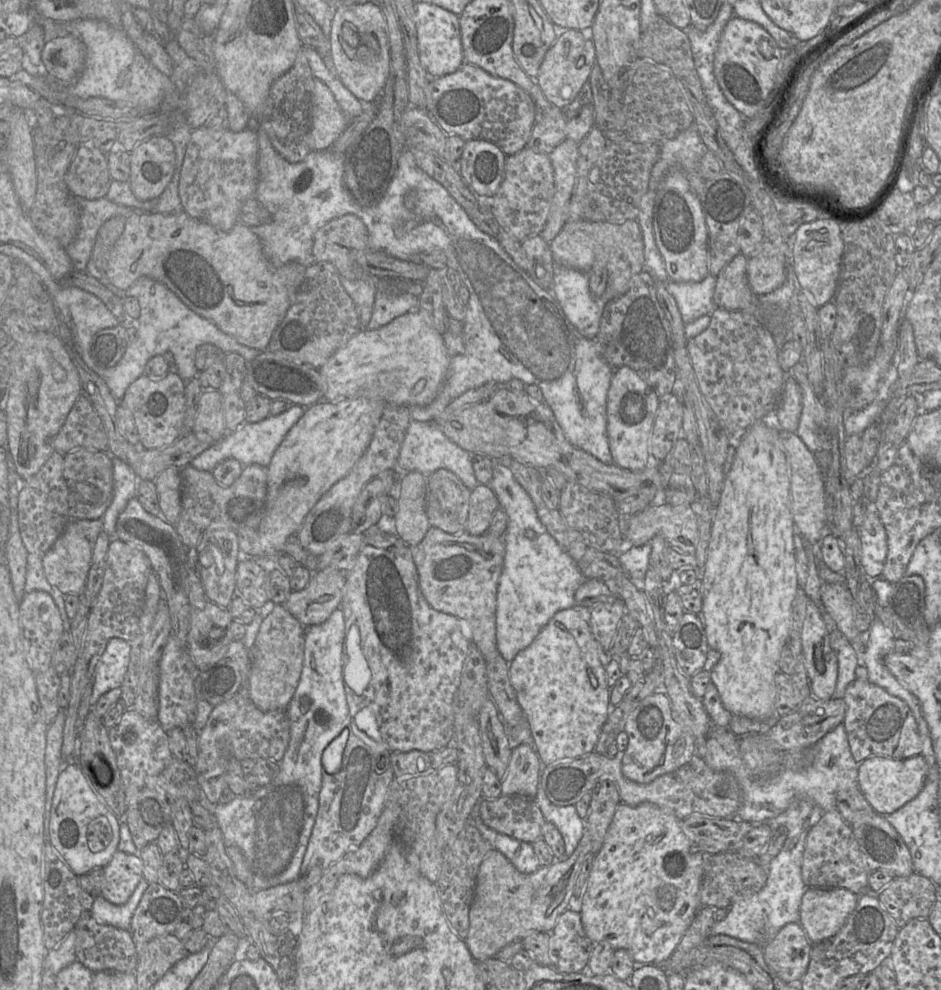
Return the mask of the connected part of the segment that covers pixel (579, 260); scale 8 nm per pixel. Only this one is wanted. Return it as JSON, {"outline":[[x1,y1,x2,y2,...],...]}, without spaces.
{"outline":[[636,220,622,223,567,221,560,233,549,243,555,264,589,272,594,261,604,263,608,273,606,290,610,301,627,292,635,275,645,269,644,244,641,228]]}

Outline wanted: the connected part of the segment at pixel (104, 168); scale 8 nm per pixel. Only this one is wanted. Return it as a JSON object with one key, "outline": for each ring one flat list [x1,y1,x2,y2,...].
{"outline":[[81,144,66,174,65,182,76,198,104,198,111,184,107,154,91,144]]}

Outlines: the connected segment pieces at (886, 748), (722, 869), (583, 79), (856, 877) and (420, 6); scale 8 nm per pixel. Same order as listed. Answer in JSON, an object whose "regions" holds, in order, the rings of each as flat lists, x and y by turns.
{"regions":[[[855,679,846,688,843,700,846,704,843,725,851,754,858,764,872,756,909,759,921,754,922,742,917,723,903,700,890,695,868,680,859,679]],[[736,851,705,854,704,871,700,888,700,905,726,908,746,898,765,885,768,878,767,866,758,864,756,858,744,857]],[[565,30,545,54,535,81,540,86,545,98,563,109,572,103,582,86,589,80,595,62,596,50,591,39,591,30,590,35,579,30]],[[838,809,826,811,806,837,801,870,804,884,812,888,845,888,860,895,868,888,870,872,851,826]],[[425,2,415,3,414,7,418,52,423,68,431,78,454,73,464,63,459,16]]]}

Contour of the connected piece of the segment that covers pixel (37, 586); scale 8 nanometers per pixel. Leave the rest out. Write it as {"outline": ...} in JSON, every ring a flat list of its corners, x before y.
{"outline":[[29,553,27,556,27,569,25,581,25,593,32,591,45,591,51,595,57,605,61,618,65,624,65,631,69,631,71,620,68,618,65,608,65,595,52,586,46,579,43,568,43,556]]}

